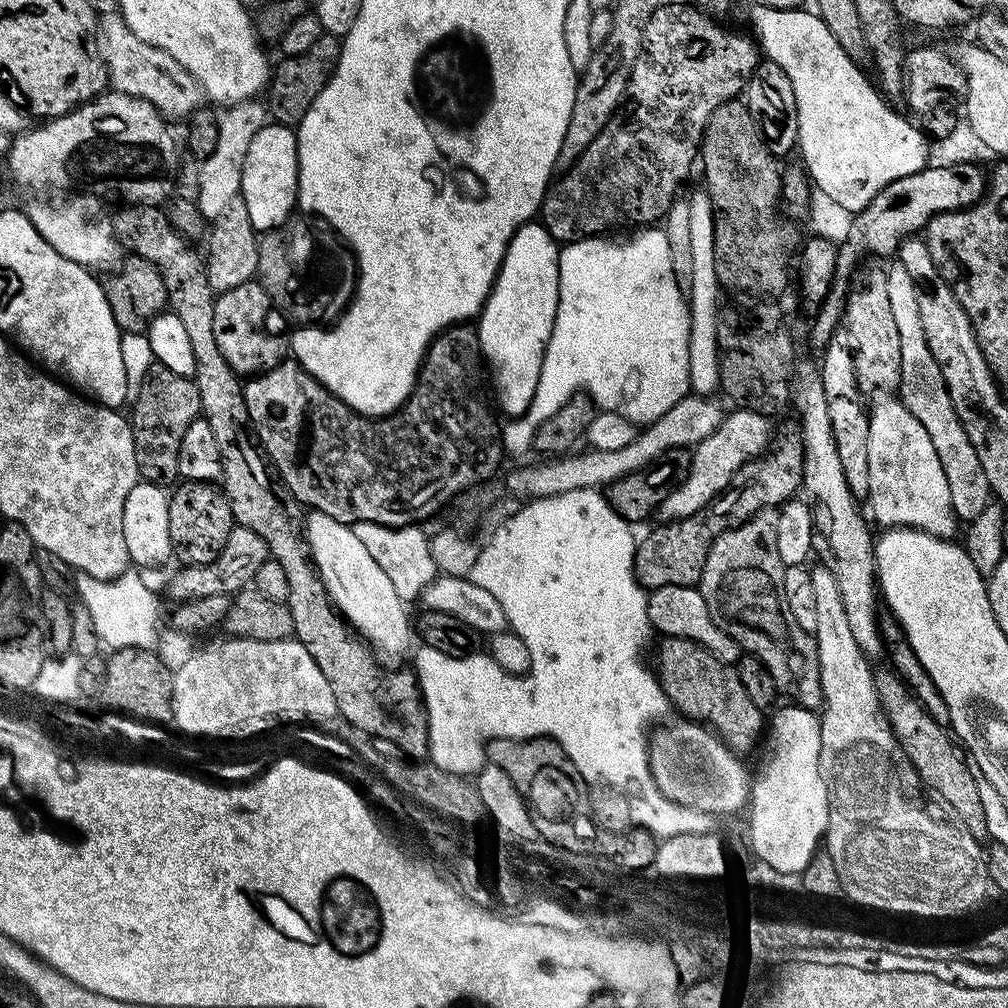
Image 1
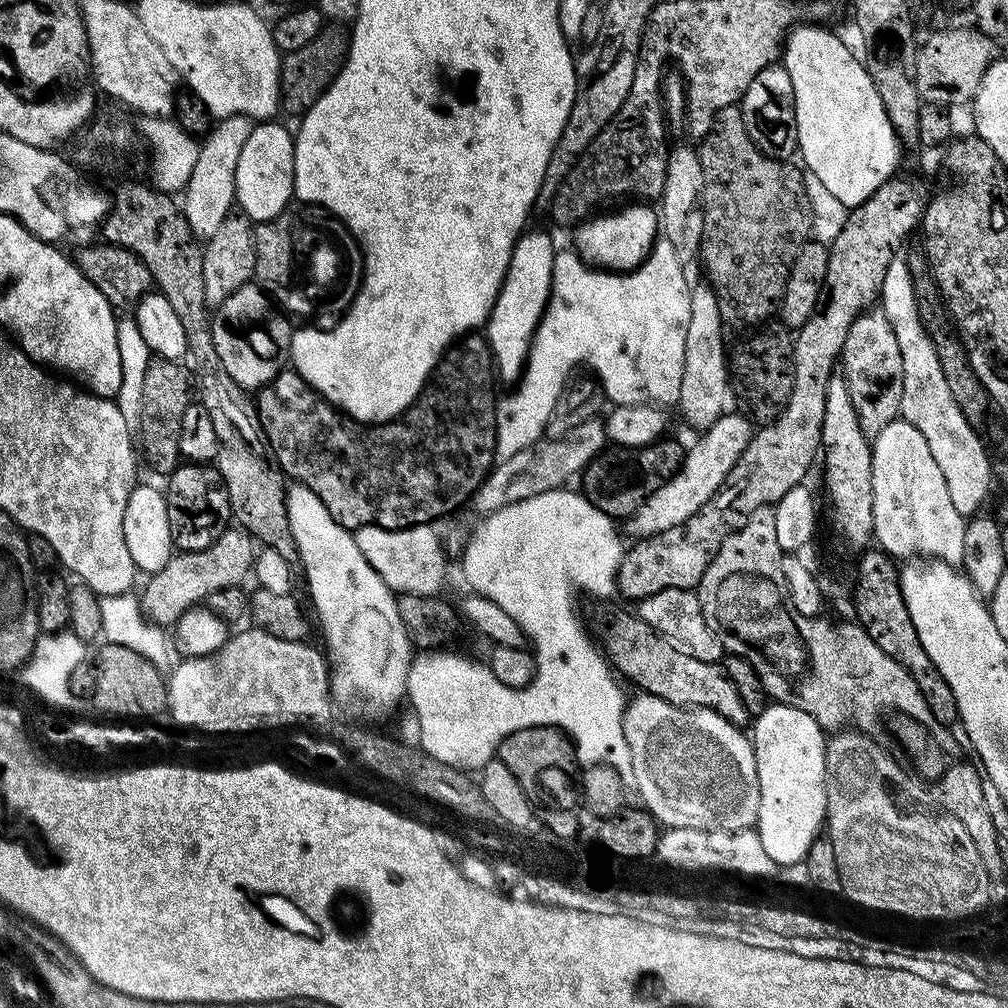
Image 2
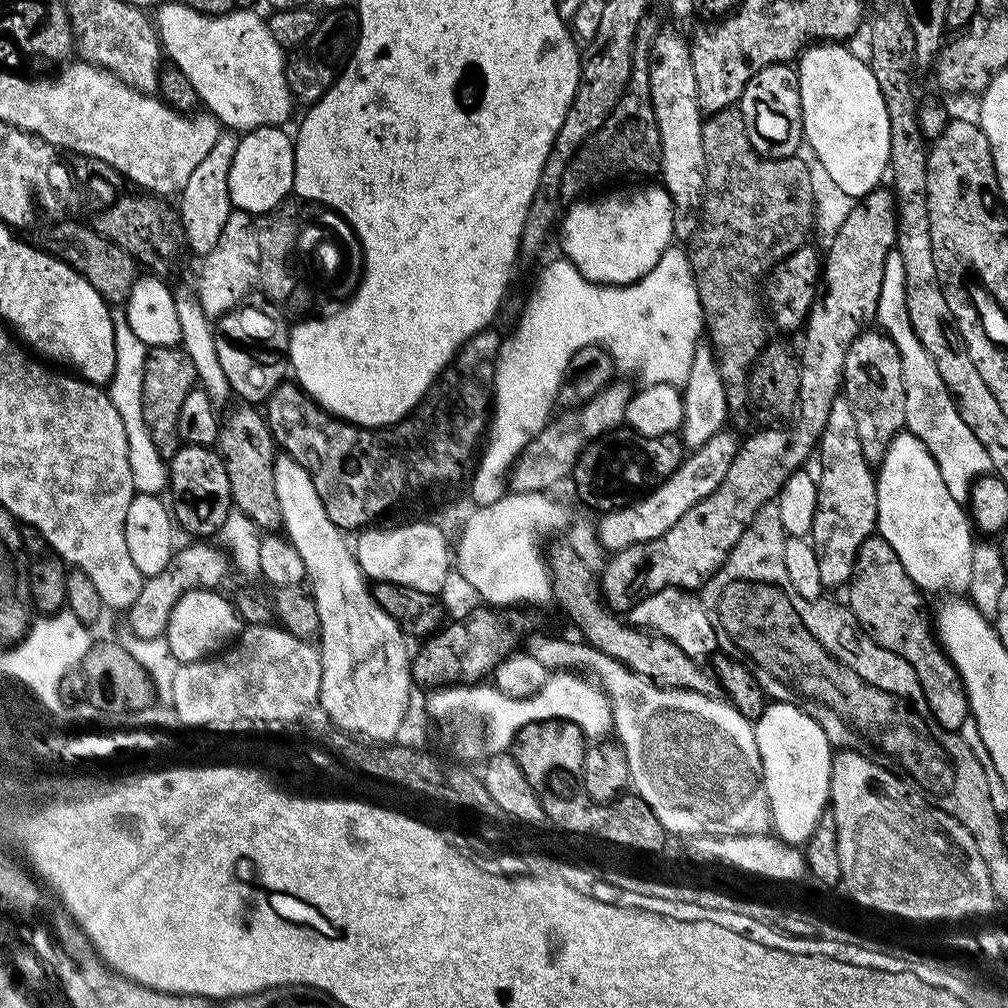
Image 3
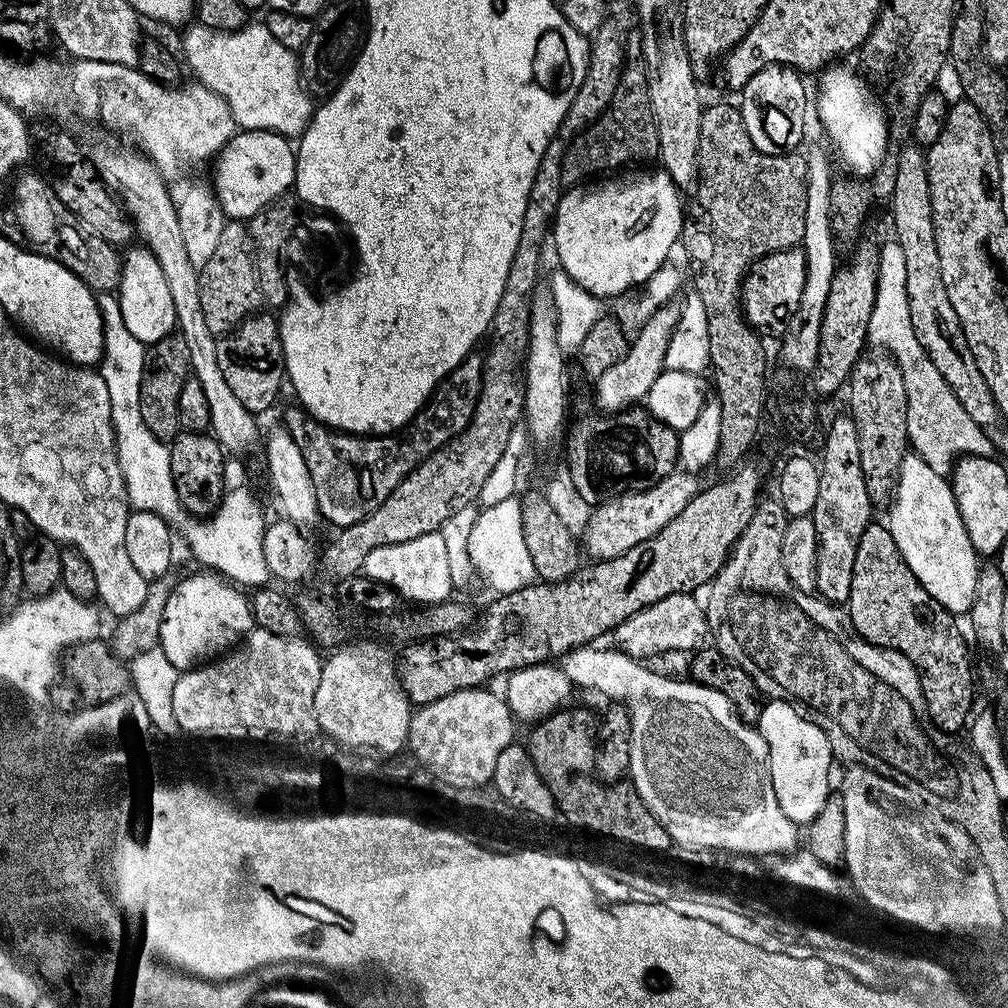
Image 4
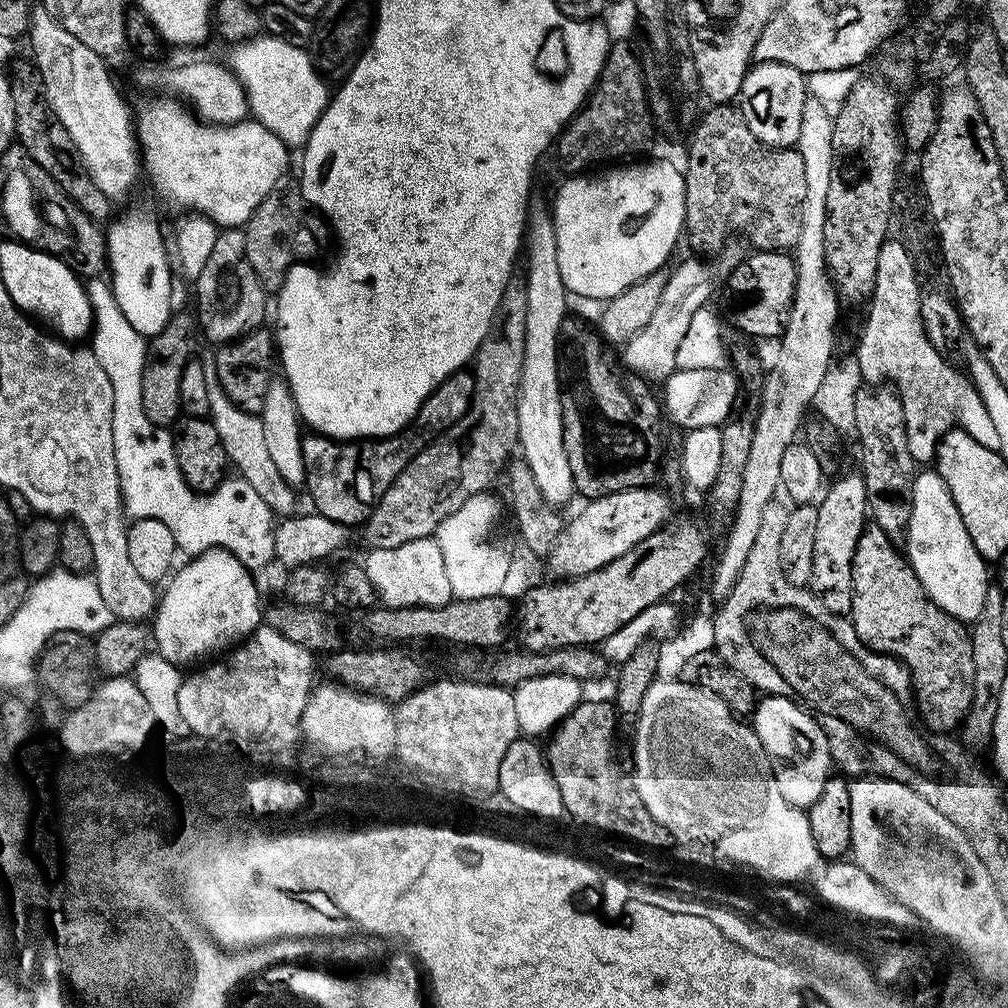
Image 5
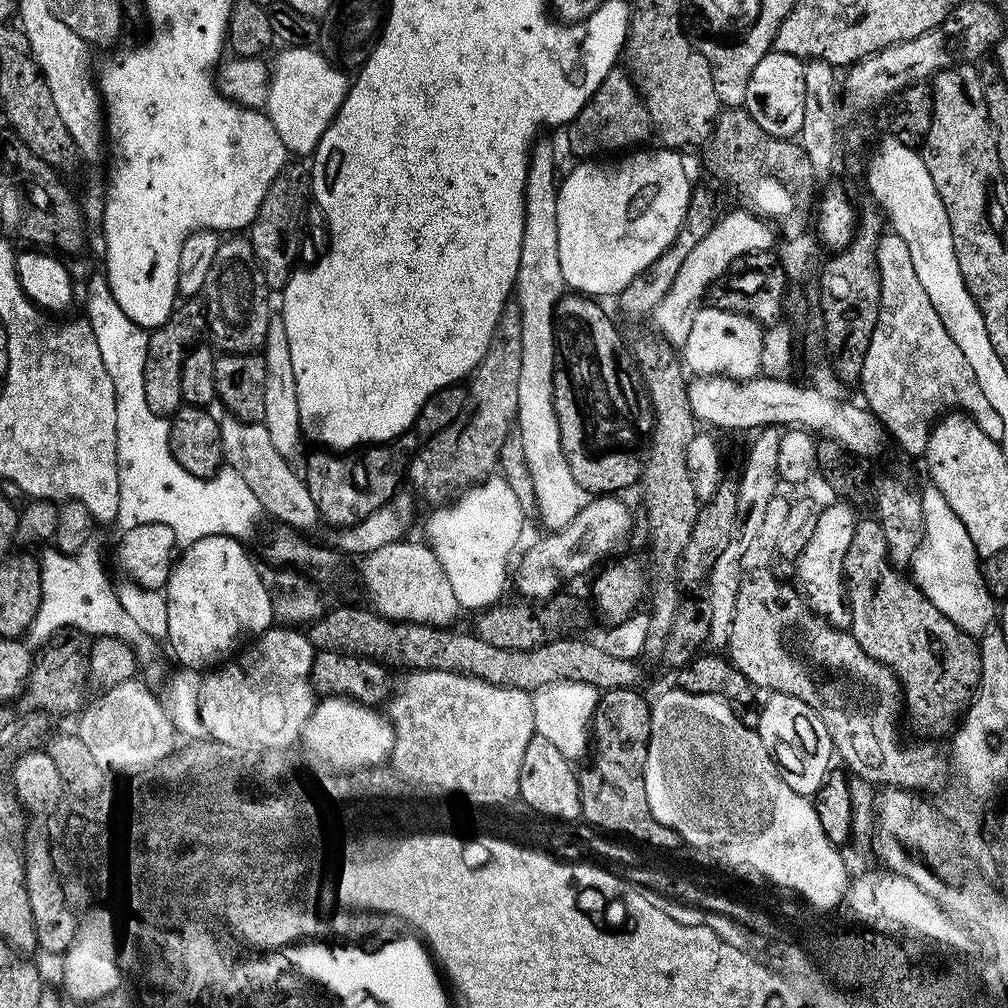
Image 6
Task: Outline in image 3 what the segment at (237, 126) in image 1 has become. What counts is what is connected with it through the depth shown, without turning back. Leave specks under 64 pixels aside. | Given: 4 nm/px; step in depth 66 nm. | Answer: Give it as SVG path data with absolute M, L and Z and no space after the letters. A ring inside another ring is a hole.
M221 131L220 136L210 146L210 154L202 158L201 164L190 174L186 186L178 194L178 215L183 243L188 243L190 251L196 258L202 258L214 250L218 238L222 235L222 226L226 226L226 218L234 211L232 199L228 193L228 178L234 154L238 150L238 136L235 131Z

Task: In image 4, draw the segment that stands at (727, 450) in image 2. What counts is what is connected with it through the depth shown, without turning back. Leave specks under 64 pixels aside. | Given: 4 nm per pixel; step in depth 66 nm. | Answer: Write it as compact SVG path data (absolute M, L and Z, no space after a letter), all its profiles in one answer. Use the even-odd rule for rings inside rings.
M677 470L644 492L625 492L623 496L614 496L603 504L595 505L582 535L582 544L587 555L589 552L596 560L618 558L618 554L626 554L630 546L638 546L638 542L654 538L654 534L667 526L670 518L678 518L678 514L686 510L686 502L694 499L702 487L700 479L699 475Z

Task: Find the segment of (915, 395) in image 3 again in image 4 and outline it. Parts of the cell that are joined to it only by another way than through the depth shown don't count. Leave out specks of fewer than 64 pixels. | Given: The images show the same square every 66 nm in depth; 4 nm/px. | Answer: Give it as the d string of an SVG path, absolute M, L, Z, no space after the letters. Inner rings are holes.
M894 242L881 243L879 250L878 286L874 298L874 314L870 314L868 344L872 346L877 344L880 347L877 349L883 350L891 356L902 370L908 399L906 430L911 451L926 461L930 470L934 470L934 474L948 478L951 477L957 460L966 456L992 456L994 452L992 438L985 429L978 426L978 422L974 422L974 418L970 418L970 414L966 414L966 410L962 410L962 402L958 402L958 398L954 398L954 390L950 390L946 378L942 378L942 374L938 374L934 362L930 362L926 350L918 342L918 334L914 334L914 326L910 326L910 302L906 298L906 261L902 255L902 246L898 246Z

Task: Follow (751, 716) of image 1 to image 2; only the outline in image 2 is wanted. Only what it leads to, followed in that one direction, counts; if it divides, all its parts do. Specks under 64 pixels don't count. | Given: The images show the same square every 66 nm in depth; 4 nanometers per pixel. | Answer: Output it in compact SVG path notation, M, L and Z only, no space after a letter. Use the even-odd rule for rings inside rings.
M632 614L629 620L606 621L600 636L603 651L613 669L625 681L633 680L640 687L637 689L643 690L647 695L662 698L679 708L713 708L718 714L722 714L722 718L737 726L749 723L750 713L738 690L734 690L734 682L730 682L719 663L702 662L667 636L653 630L639 615Z

